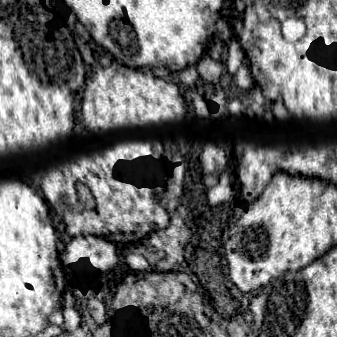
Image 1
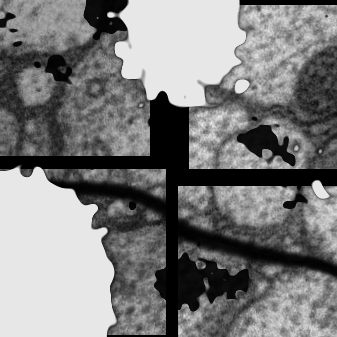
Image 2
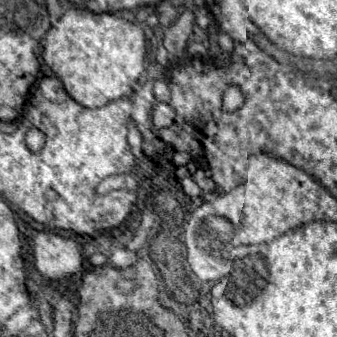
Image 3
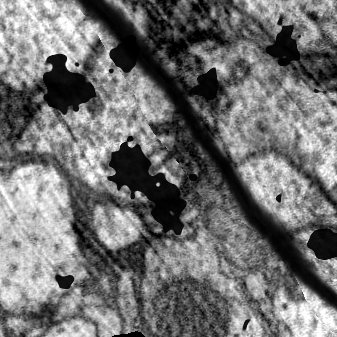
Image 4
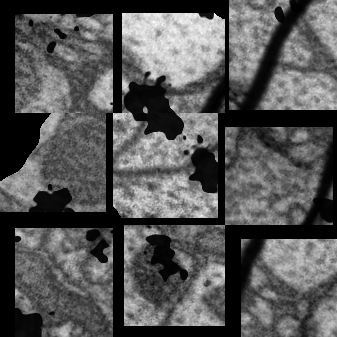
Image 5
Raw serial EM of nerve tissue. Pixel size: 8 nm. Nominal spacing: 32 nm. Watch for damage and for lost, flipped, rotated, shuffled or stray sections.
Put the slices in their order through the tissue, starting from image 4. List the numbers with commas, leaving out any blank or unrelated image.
4, 3, 2, 5, 1

